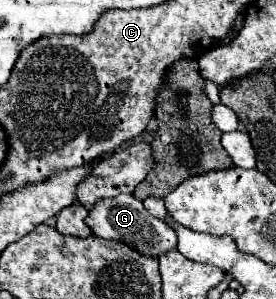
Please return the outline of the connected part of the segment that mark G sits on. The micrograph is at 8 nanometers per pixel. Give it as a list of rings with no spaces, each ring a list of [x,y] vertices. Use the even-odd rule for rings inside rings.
[[[119,195],[113,199],[97,201],[87,215],[87,225],[91,227],[93,235],[97,235],[101,239],[121,241],[121,243],[129,245],[131,249],[135,249],[137,253],[143,253],[147,257],[159,259],[163,253],[177,249],[177,233],[161,219],[149,215],[145,211],[143,203],[139,199],[135,199],[133,195]]]

